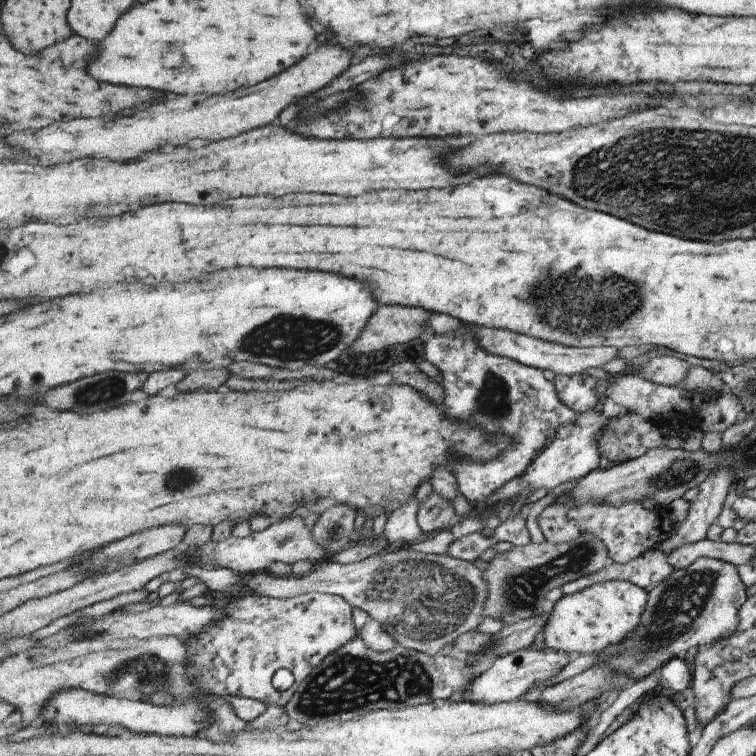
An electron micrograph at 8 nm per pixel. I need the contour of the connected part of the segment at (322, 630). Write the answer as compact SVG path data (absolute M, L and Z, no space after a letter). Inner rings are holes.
M310 593L292 600L278 600L251 594L234 600L226 610L227 618L186 641L190 646L188 676L196 682L196 686L200 686L200 690L216 695L253 698L270 706L278 704L287 707L302 683L308 680L309 674L312 674L330 654L338 652L342 646L346 646L348 642L358 638L358 634L362 634L362 630L358 630L356 626L354 606L343 596L330 593ZM282 668L290 670L296 678L295 684L285 691L276 690L272 684L274 674L278 674L278 670Z

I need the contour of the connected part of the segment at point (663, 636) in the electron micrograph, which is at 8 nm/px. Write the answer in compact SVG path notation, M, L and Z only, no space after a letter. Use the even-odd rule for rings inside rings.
M704 557L686 570L673 569L668 578L650 591L650 601L635 632L608 646L604 652L609 654L609 659L595 667L628 674L634 681L642 680L644 674L668 664L691 647L710 646L722 638L730 638L738 628L738 612L746 599L746 586L733 564Z

